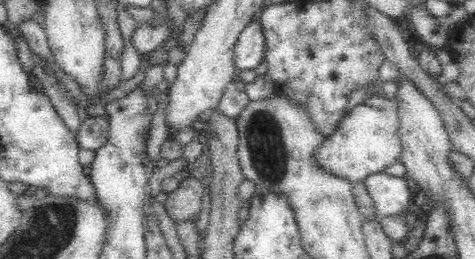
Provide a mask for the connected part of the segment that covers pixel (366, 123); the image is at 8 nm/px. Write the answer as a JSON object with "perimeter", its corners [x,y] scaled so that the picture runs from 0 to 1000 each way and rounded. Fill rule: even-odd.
{"perimeter":[[[794,363],[777,371],[724,440],[695,525],[678,529],[678,548],[653,587],[653,637],[737,710],[806,664],[844,602],[836,486],[838,452],[827,382],[804,378]]]}

